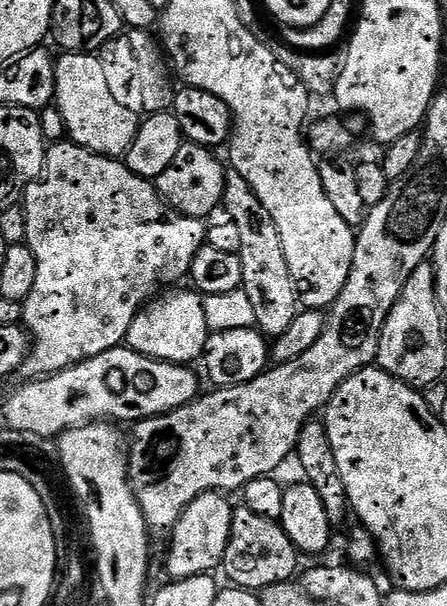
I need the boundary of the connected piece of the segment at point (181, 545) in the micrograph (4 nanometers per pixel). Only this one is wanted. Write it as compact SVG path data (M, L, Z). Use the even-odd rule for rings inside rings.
M203 493L182 511L172 526L172 546L168 549L168 577L181 581L194 575L212 573L221 568L226 555L226 543L232 530L233 502L223 493Z

